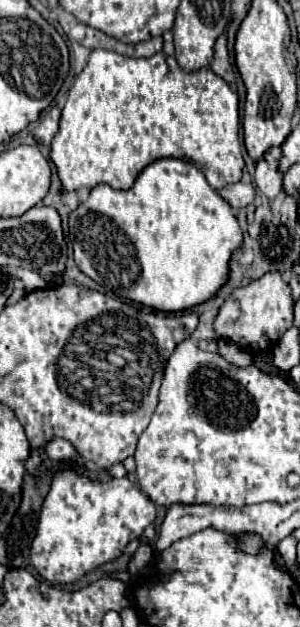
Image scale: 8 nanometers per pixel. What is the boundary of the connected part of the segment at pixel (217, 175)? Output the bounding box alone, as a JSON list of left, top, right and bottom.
[50,49,244,191]

